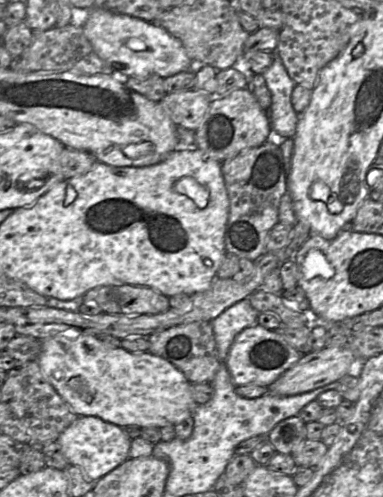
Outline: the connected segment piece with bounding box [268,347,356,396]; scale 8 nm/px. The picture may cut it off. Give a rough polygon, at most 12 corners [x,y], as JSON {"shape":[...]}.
{"shape":[[349,347],[309,352],[268,393],[293,396],[349,374]]}

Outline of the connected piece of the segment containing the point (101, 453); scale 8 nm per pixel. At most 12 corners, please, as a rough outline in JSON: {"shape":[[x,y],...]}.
{"shape":[[79,416],[57,439],[91,481],[126,461],[122,427]]}

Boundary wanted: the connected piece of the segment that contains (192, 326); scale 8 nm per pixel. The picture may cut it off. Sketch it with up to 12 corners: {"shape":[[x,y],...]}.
{"shape":[[210,322],[156,332],[149,349],[191,384],[219,369]]}

